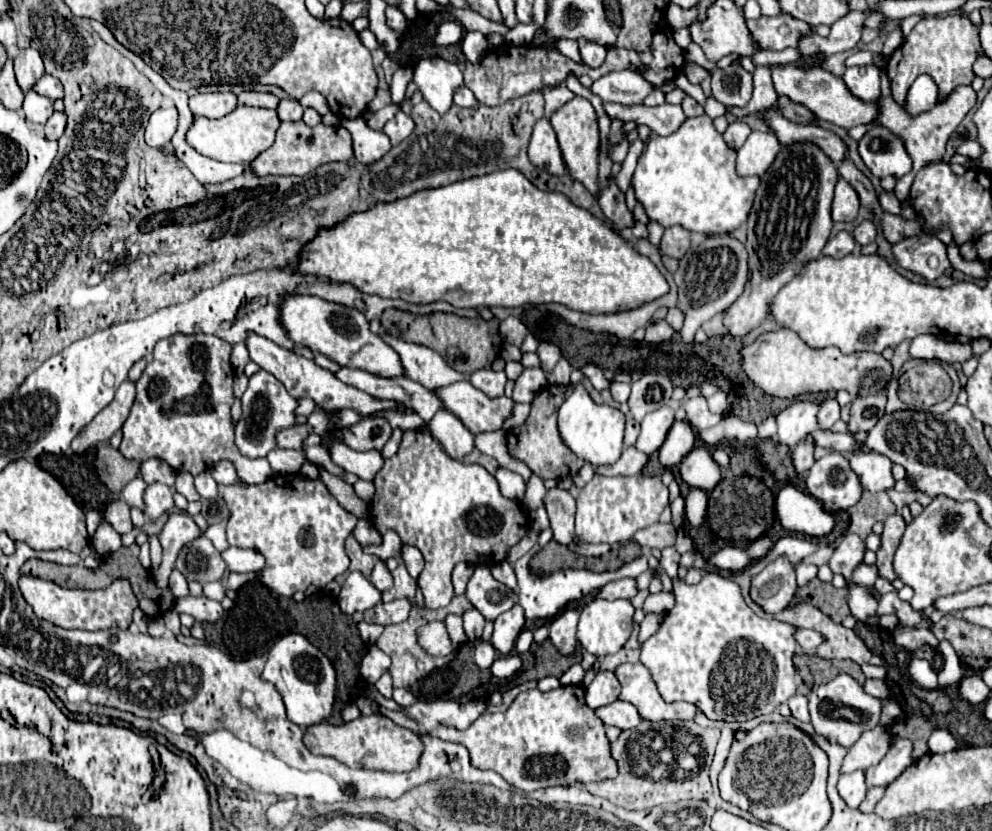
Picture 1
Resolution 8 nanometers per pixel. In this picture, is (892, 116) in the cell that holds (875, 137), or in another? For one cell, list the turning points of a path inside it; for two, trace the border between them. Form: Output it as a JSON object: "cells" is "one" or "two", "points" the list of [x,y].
{"cells":"two","points":[[873,125],[877,127],[883,126],[885,129],[891,130],[904,141],[905,149],[912,159],[913,169],[907,175],[897,179]]}

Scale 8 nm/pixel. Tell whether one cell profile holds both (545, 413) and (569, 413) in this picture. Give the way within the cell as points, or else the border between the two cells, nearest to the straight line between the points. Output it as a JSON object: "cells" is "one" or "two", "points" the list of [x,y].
{"cells":"two","points":[[570,388],[569,395],[567,395],[565,402],[560,406],[557,415],[557,425],[562,440],[574,453]]}

